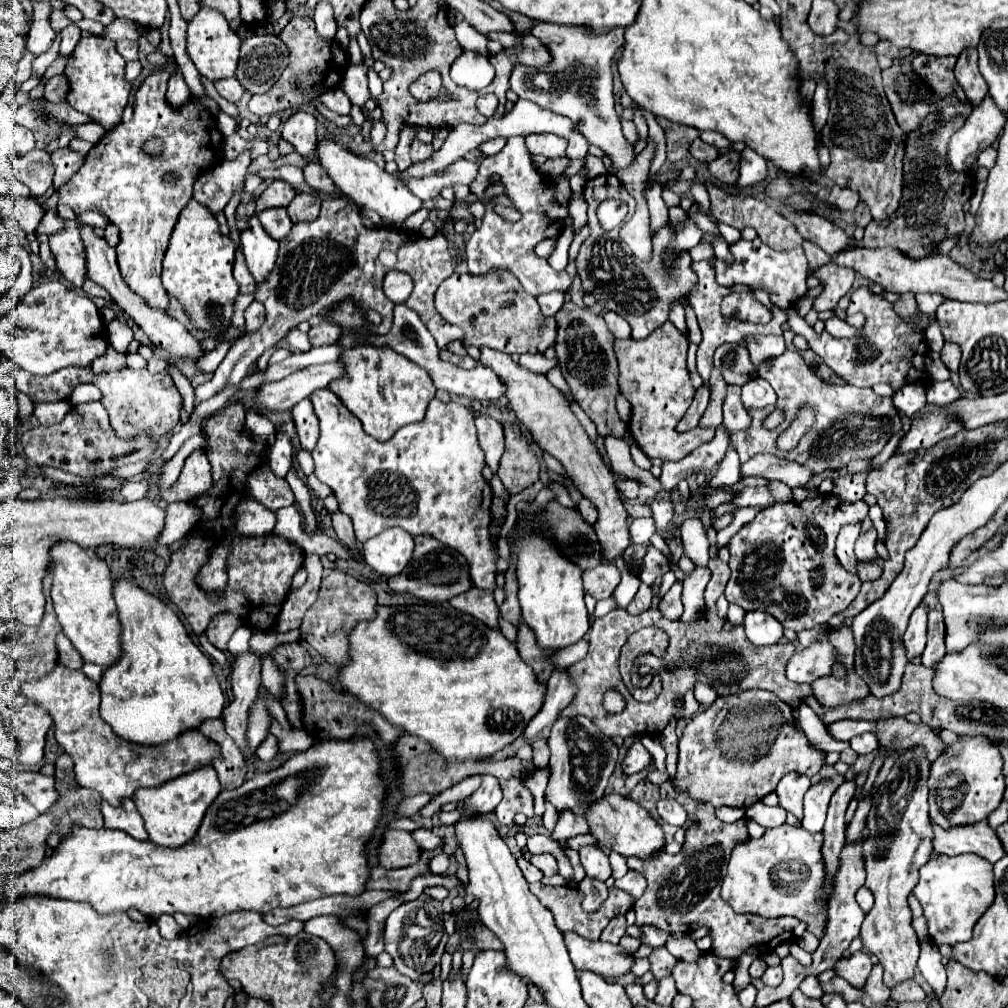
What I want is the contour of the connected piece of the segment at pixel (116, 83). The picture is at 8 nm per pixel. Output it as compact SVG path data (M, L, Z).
M102 36L82 38L64 70L64 76L70 82L70 92L66 100L70 102L72 108L84 112L105 130L113 128L120 122L132 90L132 84L126 82L124 68L126 68L126 60L116 52L114 42Z

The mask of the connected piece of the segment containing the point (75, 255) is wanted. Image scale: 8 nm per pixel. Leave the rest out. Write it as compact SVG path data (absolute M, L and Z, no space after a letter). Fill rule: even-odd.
M60 218L64 228L50 234L50 250L56 258L58 270L62 276L72 282L76 288L82 286L82 280L86 276L86 264L84 264L84 246L78 234L78 224L74 220Z

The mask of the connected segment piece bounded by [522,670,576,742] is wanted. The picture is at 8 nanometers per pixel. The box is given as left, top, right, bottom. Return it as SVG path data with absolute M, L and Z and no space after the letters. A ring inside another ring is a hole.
M554 670L546 684L544 706L538 710L538 714L532 718L532 722L528 722L528 726L524 728L522 740L530 742L536 736L540 736L548 726L552 726L554 720L560 716L560 712L574 698L574 694L576 694L576 686L568 680L566 670Z

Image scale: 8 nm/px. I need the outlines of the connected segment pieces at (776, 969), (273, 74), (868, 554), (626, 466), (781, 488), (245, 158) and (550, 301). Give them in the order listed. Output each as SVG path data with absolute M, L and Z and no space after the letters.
M772 966L772 968L768 968L768 970L764 972L764 976L762 976L762 982L764 982L766 986L778 986L778 984L782 982L782 966Z
M250 36L242 42L236 78L250 94L264 94L288 66L288 46L278 36Z
M872 527L868 531L868 534L864 534L864 536L860 536L860 538L856 540L854 553L856 560L858 560L860 564L868 564L868 562L876 562L876 560L878 560L878 554L876 554L874 548L874 531L877 530L875 527Z
M604 436L604 448L606 448L606 454L610 458L610 466L612 466L612 472L616 476L626 476L626 478L632 478L632 480L638 480L638 482L644 482L648 484L654 492L662 492L660 488L660 482L646 470L638 468L630 456L630 448L628 444L622 440L622 438L616 438L616 436Z
M770 482L768 490L772 490L772 496L776 498L776 502L790 502L792 500L792 490L788 486L784 486L784 482Z
M246 148L234 162L220 162L212 166L194 182L194 198L210 208L214 214L224 210L234 190L244 182L246 168L250 166L250 148Z
M552 292L552 294L540 294L536 296L538 304L540 304L540 310L544 316L554 316L562 304L564 304L564 292Z

